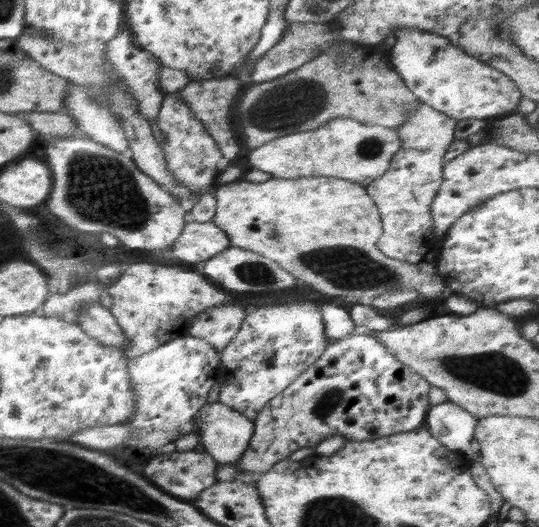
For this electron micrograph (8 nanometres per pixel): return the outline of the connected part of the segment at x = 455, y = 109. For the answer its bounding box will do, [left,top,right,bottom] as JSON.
[390,28,522,119]

